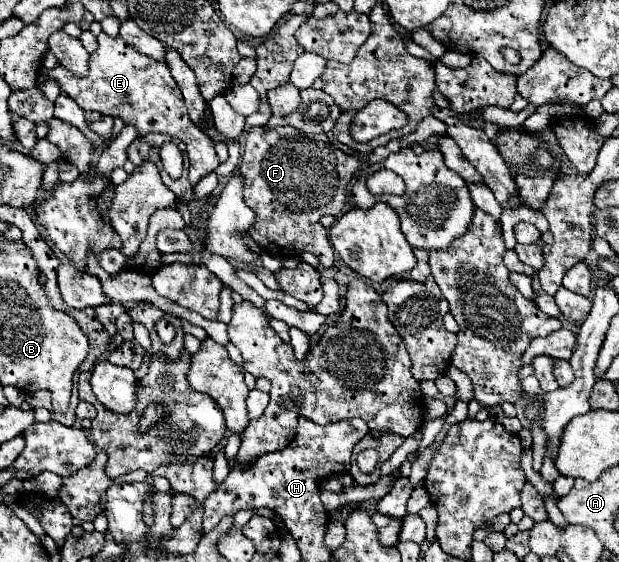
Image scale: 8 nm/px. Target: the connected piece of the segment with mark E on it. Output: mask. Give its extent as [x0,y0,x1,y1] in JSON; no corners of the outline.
[38,33,220,187]

